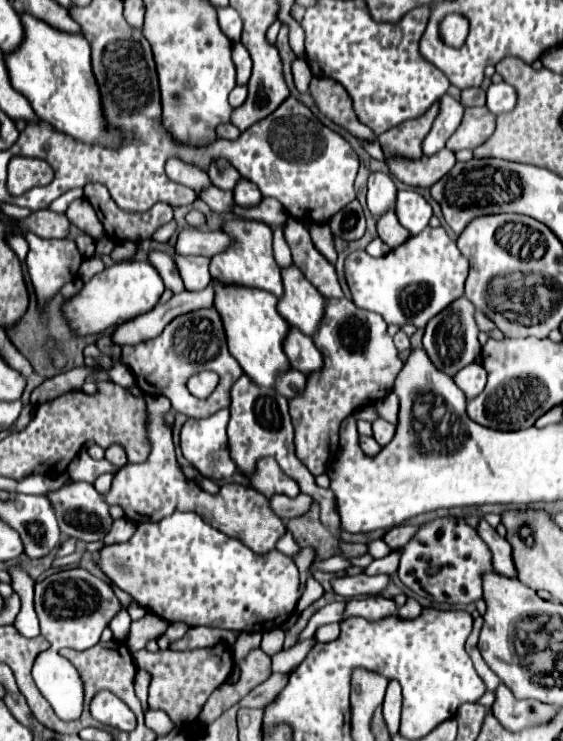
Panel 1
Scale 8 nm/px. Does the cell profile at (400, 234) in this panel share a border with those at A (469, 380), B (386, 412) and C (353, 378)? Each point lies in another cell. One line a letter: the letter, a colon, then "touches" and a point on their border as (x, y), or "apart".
A: apart
B: apart
C: apart

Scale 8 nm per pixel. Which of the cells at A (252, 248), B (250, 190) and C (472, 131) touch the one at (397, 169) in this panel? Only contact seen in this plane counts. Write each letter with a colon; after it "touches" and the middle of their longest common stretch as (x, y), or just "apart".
A: apart
B: apart
C: touches (451, 150)

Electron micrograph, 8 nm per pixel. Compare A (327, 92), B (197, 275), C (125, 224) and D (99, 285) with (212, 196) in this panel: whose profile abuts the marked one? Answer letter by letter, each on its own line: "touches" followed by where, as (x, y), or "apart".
A: apart
B: apart
C: apart
D: apart

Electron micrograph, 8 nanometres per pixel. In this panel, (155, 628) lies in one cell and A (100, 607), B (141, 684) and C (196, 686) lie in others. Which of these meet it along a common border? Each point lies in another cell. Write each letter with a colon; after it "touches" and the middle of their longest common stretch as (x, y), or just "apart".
A: apart
B: apart
C: touches (138, 649)

